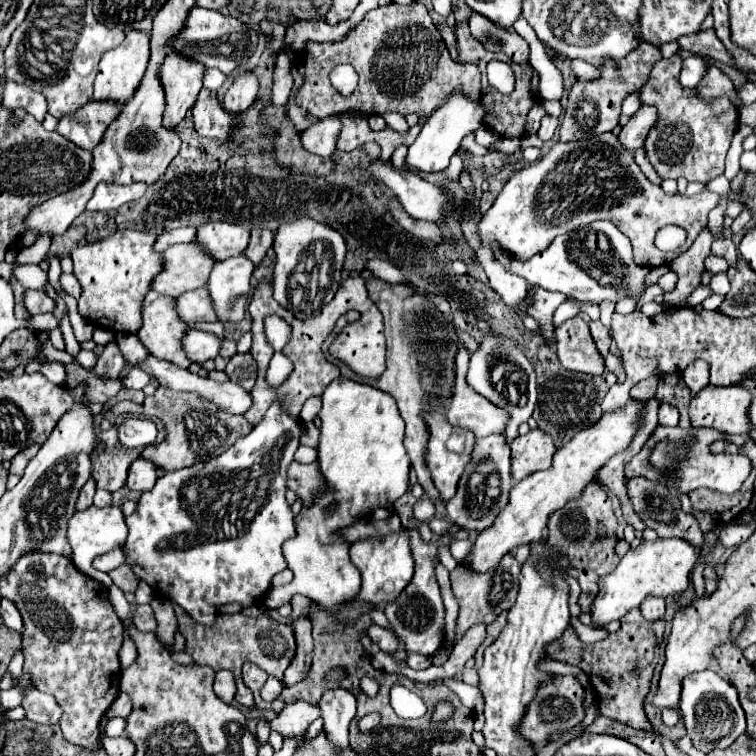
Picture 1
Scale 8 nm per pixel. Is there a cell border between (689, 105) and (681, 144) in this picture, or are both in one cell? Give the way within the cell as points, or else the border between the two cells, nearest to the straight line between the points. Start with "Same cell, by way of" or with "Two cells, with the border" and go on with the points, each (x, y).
Same cell, by way of (684, 118)

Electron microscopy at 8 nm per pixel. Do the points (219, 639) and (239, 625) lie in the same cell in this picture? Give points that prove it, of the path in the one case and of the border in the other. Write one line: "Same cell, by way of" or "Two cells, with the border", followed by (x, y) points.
Same cell, by way of (230, 635)

